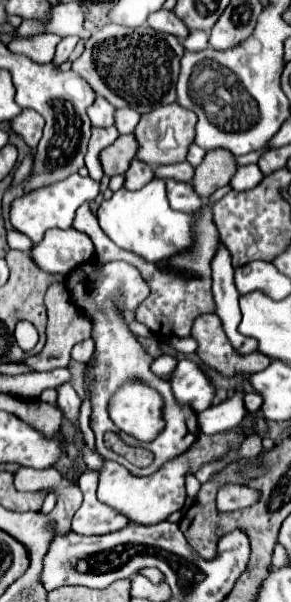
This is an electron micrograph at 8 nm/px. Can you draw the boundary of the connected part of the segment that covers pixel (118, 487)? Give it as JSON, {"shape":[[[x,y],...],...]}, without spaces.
{"shape":[[[248,413],[244,417],[244,421],[234,429],[228,429],[228,431],[222,431],[222,433],[214,433],[214,435],[204,435],[204,433],[198,435],[198,439],[188,447],[188,451],[184,451],[182,455],[170,459],[156,473],[152,473],[148,477],[130,475],[116,461],[104,461],[102,467],[98,469],[98,499],[102,503],[110,505],[112,509],[116,509],[118,513],[126,515],[134,523],[140,523],[140,525],[160,523],[160,521],[166,519],[168,513],[174,513],[174,511],[184,507],[184,501],[186,501],[184,479],[186,479],[186,475],[196,473],[202,465],[206,465],[210,461],[222,459],[230,451],[236,451],[242,445],[244,429],[250,429],[254,433],[266,433],[268,425],[266,425],[264,417]]]}

